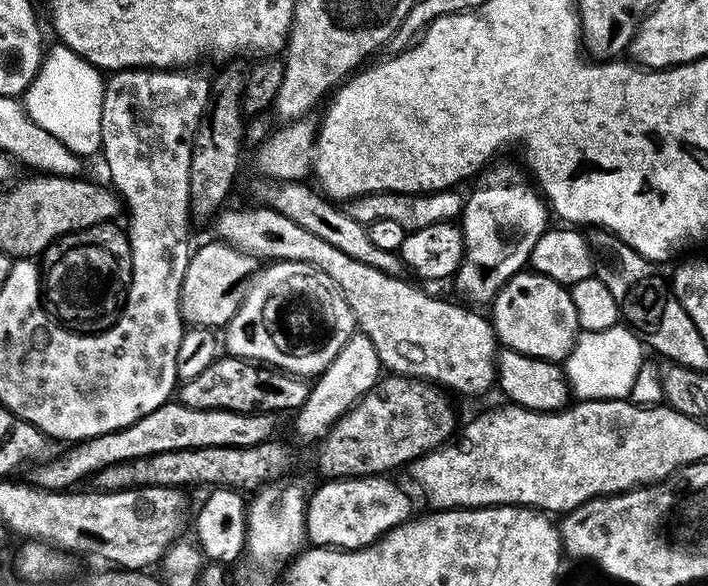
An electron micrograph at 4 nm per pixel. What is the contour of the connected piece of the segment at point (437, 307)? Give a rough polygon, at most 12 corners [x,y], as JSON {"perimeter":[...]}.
{"perimeter":[[272,208],[219,243],[328,275],[389,373],[484,396],[487,315],[342,254]]}

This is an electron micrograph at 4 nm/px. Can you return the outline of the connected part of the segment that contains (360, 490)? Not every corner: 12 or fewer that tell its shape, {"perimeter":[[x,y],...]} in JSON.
{"perimeter":[[384,476],[310,496],[317,548],[361,551],[413,519]]}

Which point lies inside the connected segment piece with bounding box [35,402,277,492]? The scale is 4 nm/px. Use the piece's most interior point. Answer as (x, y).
(173, 427)

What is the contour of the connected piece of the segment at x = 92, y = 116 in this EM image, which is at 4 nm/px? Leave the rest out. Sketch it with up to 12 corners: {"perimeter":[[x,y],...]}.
{"perimeter":[[50,48],[22,104],[72,153],[102,150],[107,81]]}

